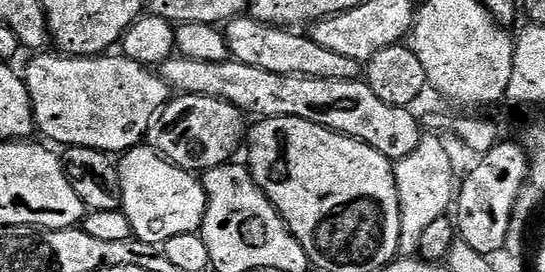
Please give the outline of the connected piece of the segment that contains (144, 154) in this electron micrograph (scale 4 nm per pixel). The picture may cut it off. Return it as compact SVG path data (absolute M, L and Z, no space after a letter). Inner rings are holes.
M147 144L126 151L118 159L117 165L123 188L121 209L136 239L166 240L196 233L202 227L207 212L207 192L192 171L175 166Z

